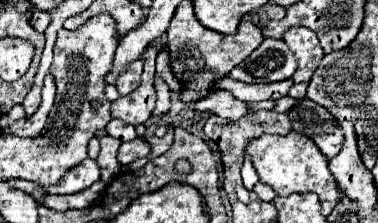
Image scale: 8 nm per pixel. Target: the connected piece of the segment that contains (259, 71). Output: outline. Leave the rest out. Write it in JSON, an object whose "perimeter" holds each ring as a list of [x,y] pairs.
{"perimeter":[[[265,39],[229,77],[243,83],[273,83],[293,77],[295,71],[297,61],[285,41]]]}

